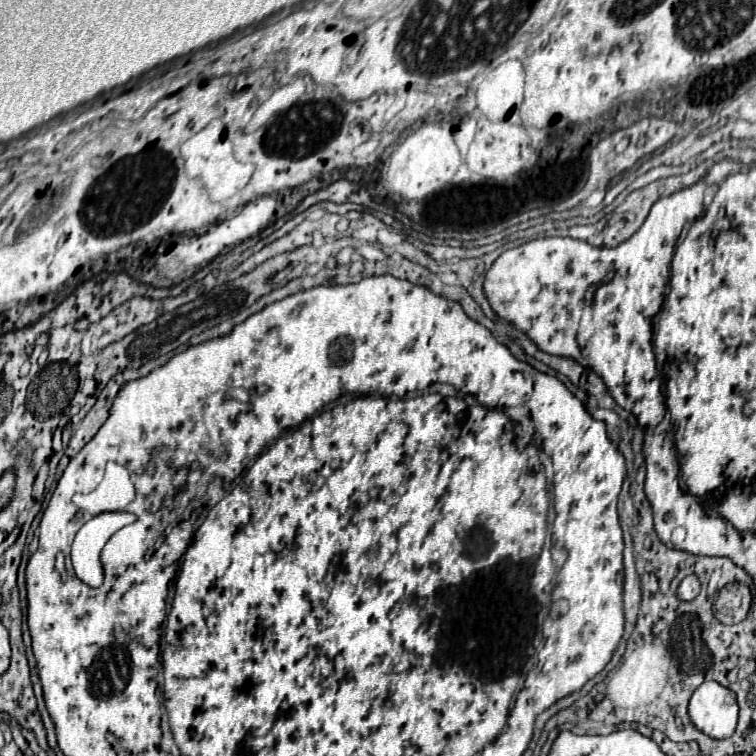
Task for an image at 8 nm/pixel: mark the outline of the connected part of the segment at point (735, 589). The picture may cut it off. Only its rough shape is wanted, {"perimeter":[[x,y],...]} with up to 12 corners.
{"perimeter":[[743,583],[717,591],[713,613],[725,625],[741,623],[751,607]]}

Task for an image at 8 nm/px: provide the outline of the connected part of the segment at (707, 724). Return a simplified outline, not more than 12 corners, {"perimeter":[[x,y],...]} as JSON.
{"perimeter":[[701,683],[691,701],[693,725],[713,739],[737,727],[735,693]]}

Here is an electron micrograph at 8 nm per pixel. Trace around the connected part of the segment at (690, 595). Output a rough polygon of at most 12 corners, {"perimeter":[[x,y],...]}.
{"perimeter":[[687,575],[679,583],[677,597],[691,601],[701,587],[697,575]]}

